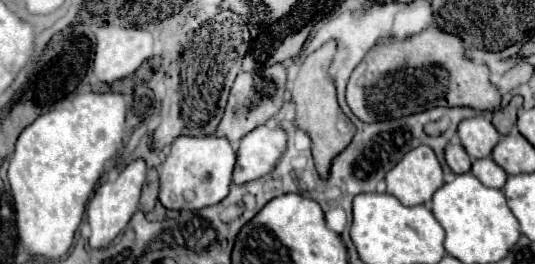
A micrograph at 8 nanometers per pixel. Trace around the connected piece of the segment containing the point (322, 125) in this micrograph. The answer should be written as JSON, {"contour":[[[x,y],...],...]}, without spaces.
{"contour":[[[326,41],[320,49],[310,53],[304,59],[304,63],[294,79],[294,87],[292,87],[292,101],[296,103],[296,123],[312,139],[314,163],[322,177],[328,175],[332,159],[352,141],[352,135],[356,133],[354,123],[344,115],[344,111],[340,109],[340,105],[336,101],[336,87],[334,87],[332,77],[328,75],[334,53],[336,53],[336,41]]]}

